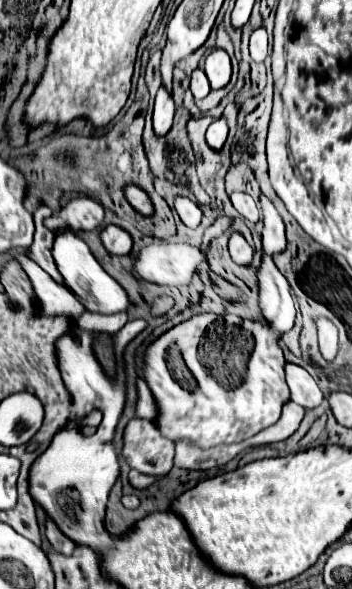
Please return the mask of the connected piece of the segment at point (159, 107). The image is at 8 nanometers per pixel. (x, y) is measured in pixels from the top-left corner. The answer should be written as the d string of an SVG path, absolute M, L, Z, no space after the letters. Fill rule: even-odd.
M165 87L159 89L157 99L155 99L155 111L153 111L153 129L159 133L159 137L165 137L171 131L173 125L173 115L175 115L175 105L171 95L165 91Z

